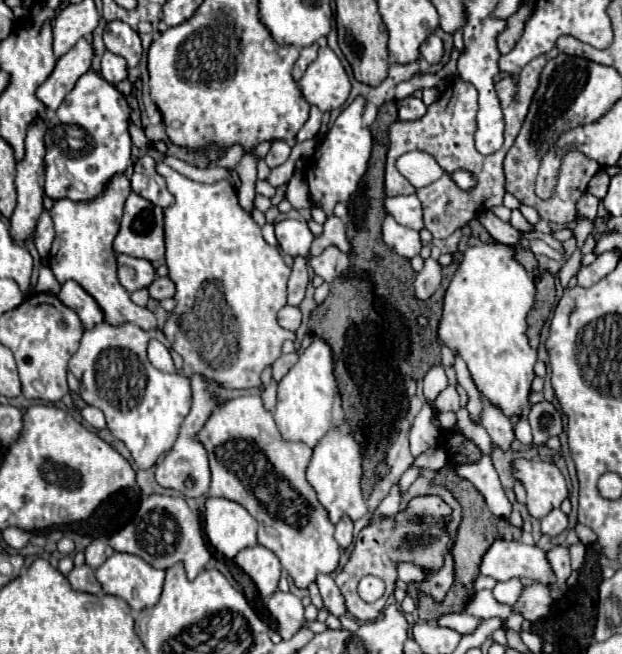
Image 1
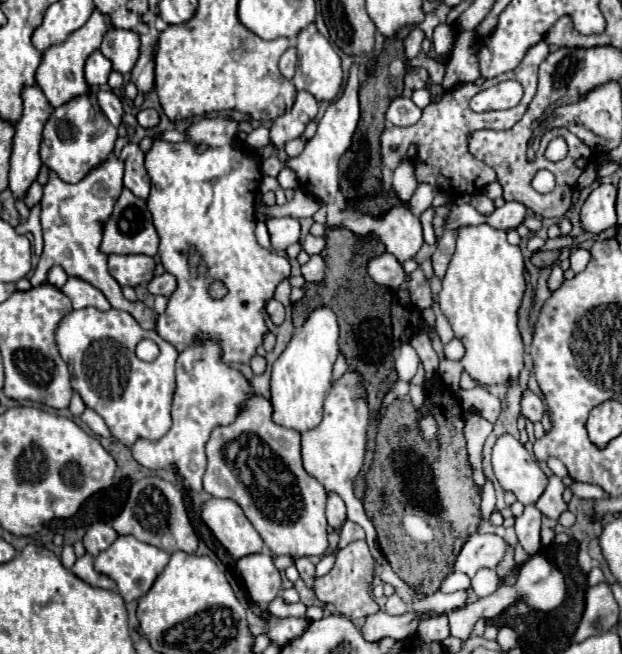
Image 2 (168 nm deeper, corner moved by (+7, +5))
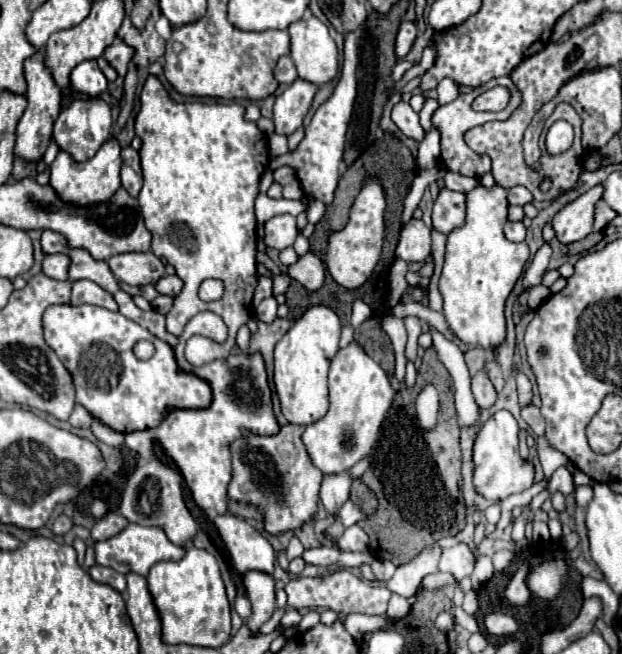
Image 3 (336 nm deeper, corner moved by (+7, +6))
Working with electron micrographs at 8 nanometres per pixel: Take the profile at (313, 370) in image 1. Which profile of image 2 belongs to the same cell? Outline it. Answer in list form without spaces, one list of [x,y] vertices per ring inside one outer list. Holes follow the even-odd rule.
[[[316,308],[310,318],[294,332],[292,340],[272,366],[272,408],[274,422],[298,432],[312,430],[320,424],[322,404],[332,382],[332,366],[340,352],[338,322],[330,308]]]

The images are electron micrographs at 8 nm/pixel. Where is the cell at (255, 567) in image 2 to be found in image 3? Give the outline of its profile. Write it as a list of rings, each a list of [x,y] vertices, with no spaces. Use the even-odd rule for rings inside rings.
[[[248,571],[244,573],[244,587],[246,595],[252,603],[252,617],[246,621],[250,631],[258,631],[258,627],[268,621],[276,609],[276,595],[274,595],[274,575]]]

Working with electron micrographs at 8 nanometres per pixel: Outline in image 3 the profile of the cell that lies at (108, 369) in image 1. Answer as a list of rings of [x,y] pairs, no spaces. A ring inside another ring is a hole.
[[[50,305],[44,313],[44,339],[70,371],[76,385],[76,401],[114,431],[154,429],[164,421],[168,407],[206,409],[212,403],[210,385],[192,373],[180,371],[174,349],[168,343],[118,311],[96,305]],[[140,339],[152,341],[156,347],[154,357],[148,361],[140,361],[132,353],[134,343]]]

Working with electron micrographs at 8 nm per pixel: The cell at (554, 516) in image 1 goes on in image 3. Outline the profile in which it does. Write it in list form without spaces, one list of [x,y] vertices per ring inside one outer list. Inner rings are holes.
[[[558,467],[548,483],[548,493],[556,493],[560,491],[562,495],[570,495],[574,491],[574,485],[572,485],[572,475],[566,471],[566,467]]]

